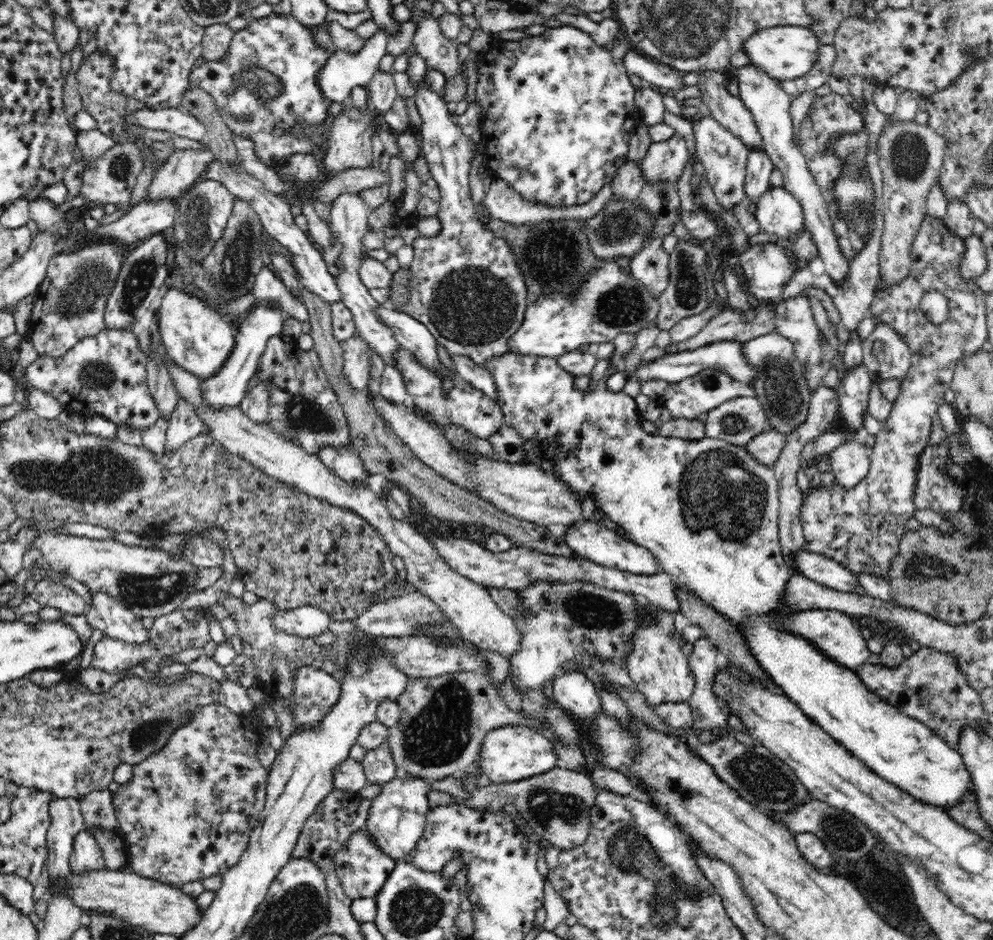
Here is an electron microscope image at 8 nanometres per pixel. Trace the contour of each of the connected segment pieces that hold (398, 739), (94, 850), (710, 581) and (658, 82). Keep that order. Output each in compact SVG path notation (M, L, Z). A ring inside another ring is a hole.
M460 671L433 678L410 677L404 694L396 703L401 707L401 716L398 724L389 728L387 743L396 766L404 768L414 778L429 782L458 776L460 770L480 761L486 734L504 725L524 725L541 732L559 749L558 758L566 770L580 770L585 764L578 745L558 737L548 727L548 719L510 709L498 683L484 673Z
M87 829L82 830L75 837L74 850L72 850L69 860L73 875L88 875L94 873L94 870L104 870L103 852L96 839Z
M517 353L504 354L500 358L492 358L486 364L486 370L490 372L492 379L498 385L499 398L501 399L498 405L501 406L501 410L503 411L505 425L512 426L525 439L525 460L522 464L536 464L545 472L553 472L553 474L560 476L560 479L564 480L564 483L568 487L572 487L574 491L578 491L580 500L582 500L587 492L594 492L597 499L596 508L601 508L606 517L610 518L612 522L615 522L619 528L624 529L626 531L626 537L632 542L646 548L646 550L652 553L654 558L657 558L660 572L672 576L676 583L691 591L698 598L701 598L718 614L721 614L734 626L737 626L739 633L743 636L747 644L747 649L757 660L757 663L762 667L766 675L770 677L770 681L780 688L781 694L788 697L812 722L820 726L822 730L826 731L848 752L851 752L857 759L860 759L866 766L870 767L878 776L895 784L898 788L922 802L930 803L946 810L950 805L962 800L966 791L973 789L968 771L956 747L944 742L918 719L900 712L898 707L872 692L864 685L864 682L857 676L855 671L851 671L848 667L830 659L808 637L804 637L802 633L786 627L784 620L790 616L791 610L784 609L782 606L784 606L784 600L786 600L786 586L790 578L794 575L794 572L789 567L790 564L785 560L785 556L781 550L778 531L779 490L772 467L757 462L748 453L746 448L729 444L724 440L705 437L698 441L686 441L680 438L665 438L659 435L644 433L639 424L642 414L637 410L634 399L629 398L622 391L617 394L608 391L605 388L606 378L604 377L599 381L599 386L592 393L576 391L576 389L572 388L573 376L568 374L561 366L558 366L555 358Z
M633 48L627 53L625 68L630 74L639 76L645 84L659 91L680 92L687 86L682 79L683 74L642 56Z

